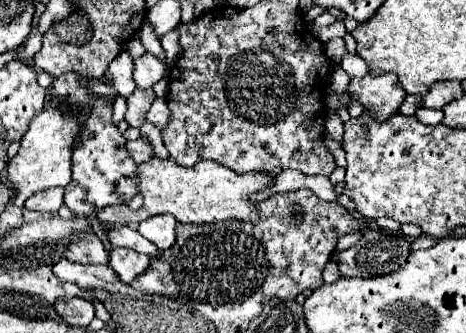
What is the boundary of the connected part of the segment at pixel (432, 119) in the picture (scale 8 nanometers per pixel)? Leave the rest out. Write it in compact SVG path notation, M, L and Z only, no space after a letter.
M418 108L416 118L424 124L440 124L440 110L428 110L428 108Z

